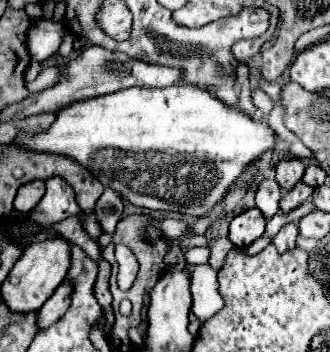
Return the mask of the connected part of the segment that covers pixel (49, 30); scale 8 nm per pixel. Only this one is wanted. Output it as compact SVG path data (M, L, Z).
M38 20L28 30L28 52L36 62L44 62L58 54L62 42L64 42L64 22Z

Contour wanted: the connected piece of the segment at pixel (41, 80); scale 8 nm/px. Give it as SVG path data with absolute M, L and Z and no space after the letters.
M52 66L52 68L44 68L42 74L34 80L34 82L26 82L26 86L30 88L30 92L40 92L40 90L46 90L54 84L58 84L62 78L62 72L58 66Z

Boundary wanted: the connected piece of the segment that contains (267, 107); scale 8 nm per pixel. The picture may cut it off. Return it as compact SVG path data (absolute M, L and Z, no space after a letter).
M254 90L254 92L252 92L252 102L254 102L254 106L260 110L262 116L268 116L268 114L272 112L272 108L274 108L272 98L268 98L262 90Z

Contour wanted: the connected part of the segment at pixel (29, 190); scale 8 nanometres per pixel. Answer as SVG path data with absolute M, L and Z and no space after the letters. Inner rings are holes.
M42 180L28 182L28 184L18 188L18 194L16 194L16 200L14 200L14 208L18 212L28 214L40 202L42 196L44 196L44 182Z

